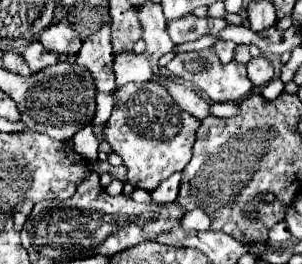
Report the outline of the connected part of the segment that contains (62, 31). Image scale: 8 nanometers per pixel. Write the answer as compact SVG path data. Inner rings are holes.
M58 21L40 33L40 43L60 55L76 55L82 47L82 39L72 29L72 23Z

